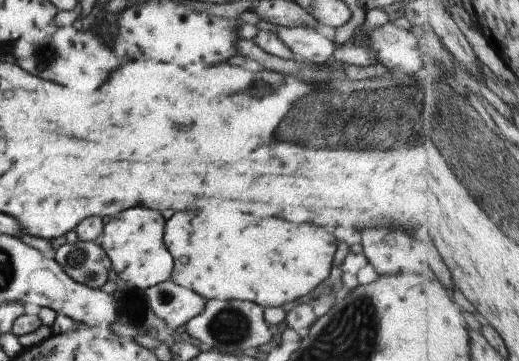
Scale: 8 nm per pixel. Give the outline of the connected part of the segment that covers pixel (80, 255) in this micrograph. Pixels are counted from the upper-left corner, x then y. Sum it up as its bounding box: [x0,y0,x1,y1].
[54,241,113,288]

